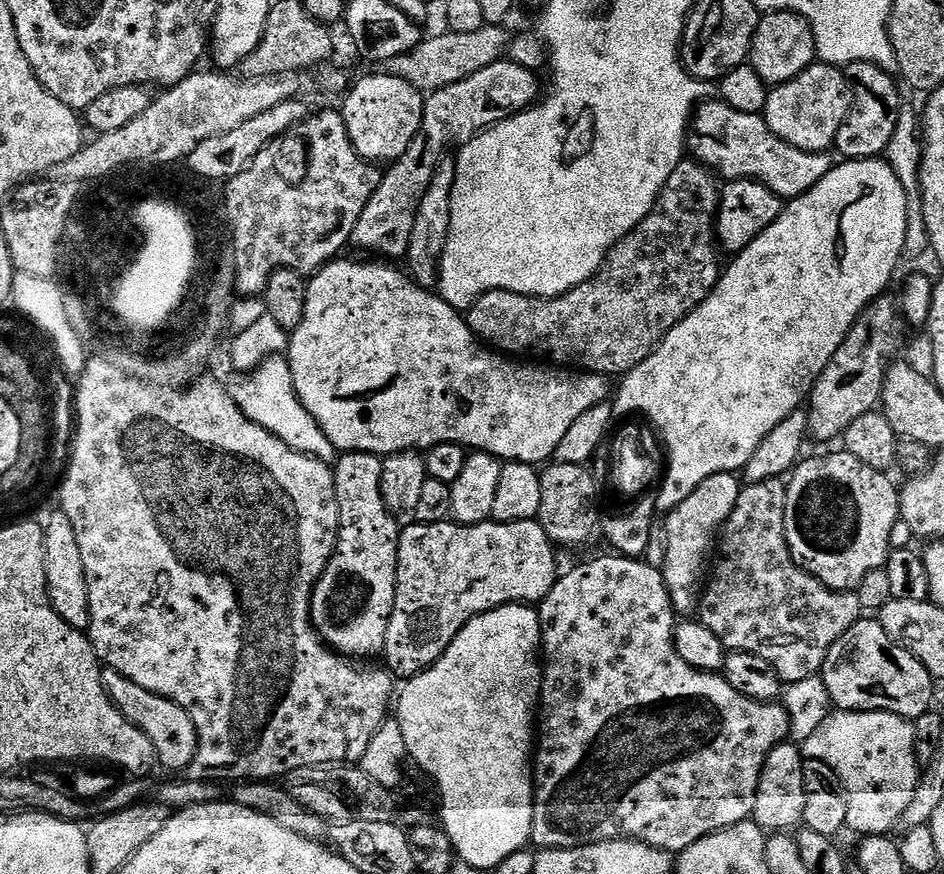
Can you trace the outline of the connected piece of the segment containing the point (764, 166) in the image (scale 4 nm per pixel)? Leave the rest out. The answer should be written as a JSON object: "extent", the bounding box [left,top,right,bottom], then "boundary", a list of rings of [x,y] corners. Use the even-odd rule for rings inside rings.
{"extent":[686,98,834,202],"boundary":[[[712,98],[695,109],[686,133],[686,148],[691,159],[704,165],[717,177],[729,180],[756,180],[762,186],[774,190],[787,202],[806,194],[834,166],[828,152],[807,152],[782,142],[774,130],[764,121],[763,115],[742,114],[730,105]],[[724,176],[724,177],[723,177]]]}

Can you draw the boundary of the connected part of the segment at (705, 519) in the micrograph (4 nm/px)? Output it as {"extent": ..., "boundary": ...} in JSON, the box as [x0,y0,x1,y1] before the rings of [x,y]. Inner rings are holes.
{"extent":[662,472,742,617],"boundary":[[[730,472],[714,474],[698,485],[694,494],[686,498],[686,502],[679,504],[673,512],[667,513],[665,520],[668,521],[663,521],[662,527],[666,530],[668,539],[662,569],[664,585],[670,594],[673,610],[681,617],[691,617],[700,607],[700,597],[706,587],[706,573],[710,568],[714,545],[721,535],[722,526],[734,510],[734,502],[738,502],[741,487],[742,480],[739,475]]]}

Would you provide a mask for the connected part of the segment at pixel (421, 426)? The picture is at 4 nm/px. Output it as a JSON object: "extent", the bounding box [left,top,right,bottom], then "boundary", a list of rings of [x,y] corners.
{"extent":[286,259,614,466],"boundary":[[[344,259],[329,260],[308,280],[306,314],[302,314],[302,322],[291,332],[286,351],[286,359],[302,406],[306,406],[306,410],[316,419],[318,426],[322,426],[326,438],[330,438],[330,442],[341,453],[369,452],[383,458],[393,456],[395,452],[427,450],[442,442],[454,442],[464,445],[469,450],[489,452],[501,462],[540,466],[555,457],[558,442],[562,442],[566,430],[570,430],[570,426],[574,426],[574,422],[578,422],[582,414],[596,405],[605,403],[611,397],[614,384],[609,376],[545,366],[540,362],[521,362],[485,346],[470,330],[467,319],[457,309],[450,307],[443,296],[421,288],[411,276],[401,269],[400,273],[391,263],[359,264],[356,260]]]}

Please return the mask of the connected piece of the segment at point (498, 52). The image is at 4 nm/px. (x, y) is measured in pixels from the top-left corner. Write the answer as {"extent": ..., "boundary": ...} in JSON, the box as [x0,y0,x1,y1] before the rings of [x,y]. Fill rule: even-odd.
{"extent":[386,26,510,94],"boundary":[[[485,26],[482,30],[474,30],[474,34],[458,34],[441,31],[441,36],[421,39],[410,54],[402,54],[398,58],[387,61],[386,70],[391,76],[410,82],[420,92],[431,94],[446,86],[454,86],[454,82],[462,82],[470,78],[470,74],[478,74],[478,70],[486,70],[494,62],[505,59],[508,50],[510,32],[504,26]]]}

